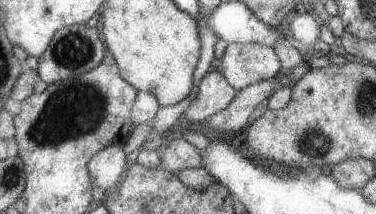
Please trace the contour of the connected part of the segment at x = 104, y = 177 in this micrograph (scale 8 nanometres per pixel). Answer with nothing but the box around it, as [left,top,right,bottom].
[89,144,128,191]

